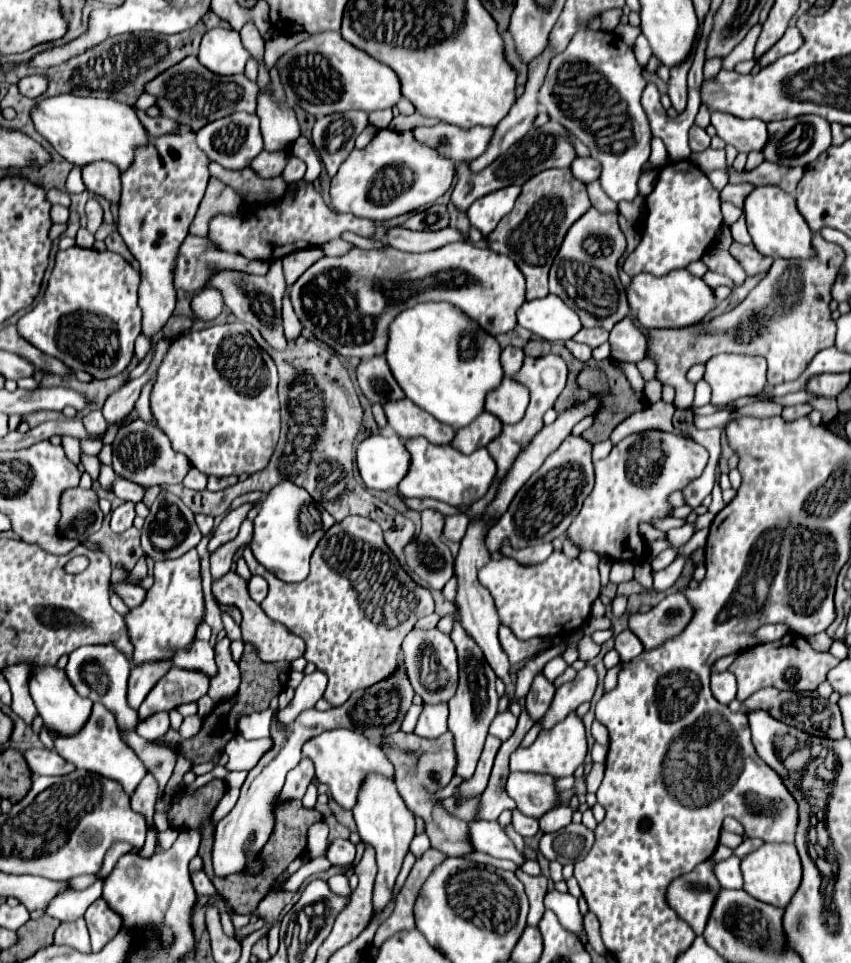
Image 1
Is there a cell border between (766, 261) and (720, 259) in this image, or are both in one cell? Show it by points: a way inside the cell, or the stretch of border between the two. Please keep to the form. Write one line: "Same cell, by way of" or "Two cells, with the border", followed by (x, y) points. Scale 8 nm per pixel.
Two cells, with the border (729, 251), (730, 254), (740, 263), (740, 266), (742, 266), (742, 268), (746, 271), (747, 277)

